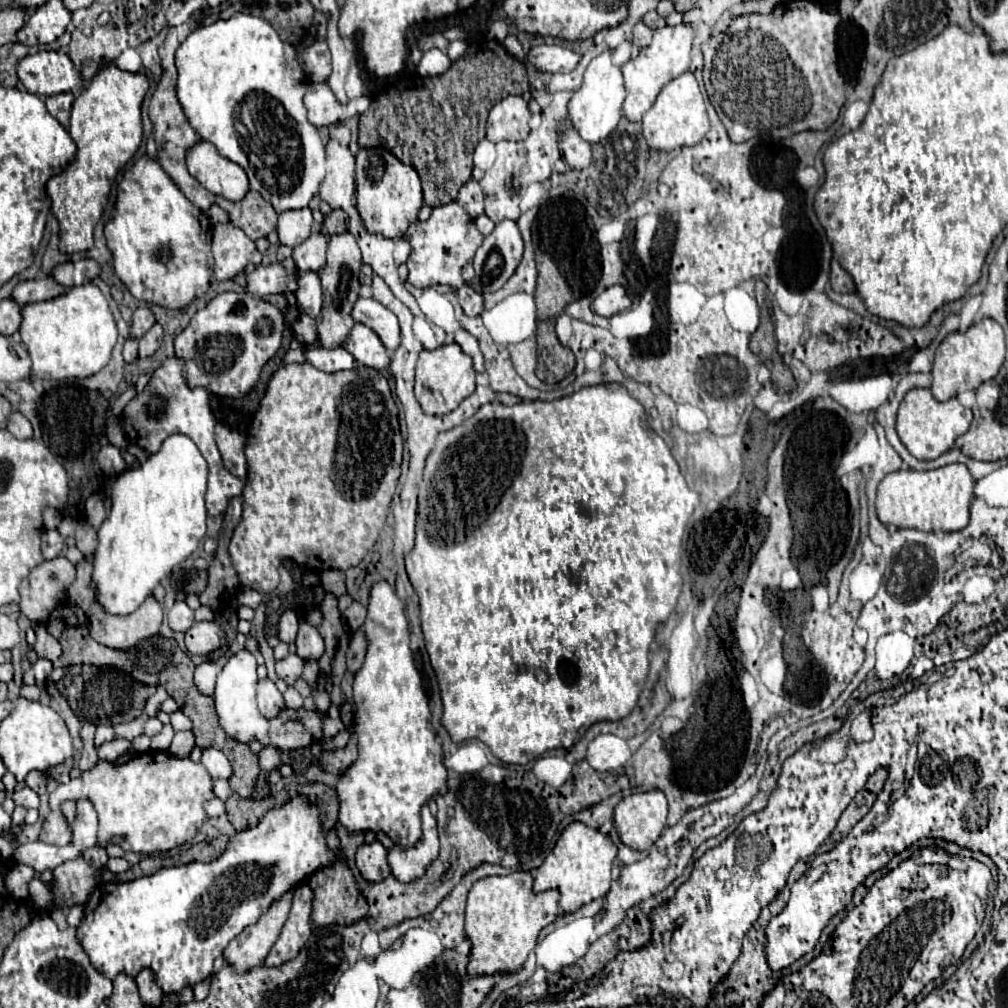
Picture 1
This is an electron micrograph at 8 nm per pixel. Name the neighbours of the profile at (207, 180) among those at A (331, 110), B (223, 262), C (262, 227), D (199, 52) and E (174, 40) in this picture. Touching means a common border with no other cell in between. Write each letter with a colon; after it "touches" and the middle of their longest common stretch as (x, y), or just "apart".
A: apart
B: apart
C: touches (233, 201)
D: touches (228, 159)
E: touches (192, 175)

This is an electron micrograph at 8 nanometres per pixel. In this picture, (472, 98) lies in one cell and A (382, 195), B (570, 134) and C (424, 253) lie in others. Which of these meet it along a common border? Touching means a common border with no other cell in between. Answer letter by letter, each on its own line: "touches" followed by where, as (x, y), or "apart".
A: touches (402, 163)
B: apart
C: touches (443, 205)

